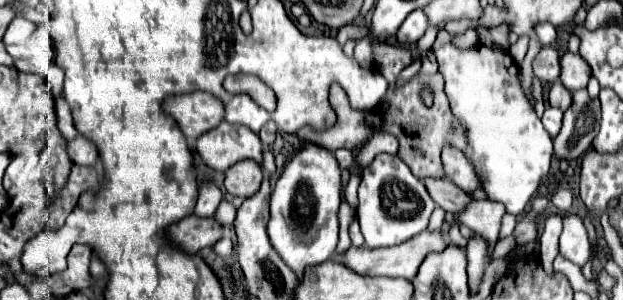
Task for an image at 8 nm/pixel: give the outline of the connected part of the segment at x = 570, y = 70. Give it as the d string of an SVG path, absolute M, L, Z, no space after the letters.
M566 53L566 55L562 55L560 65L562 65L560 81L568 91L578 91L588 85L592 71L590 71L590 65L580 55Z

